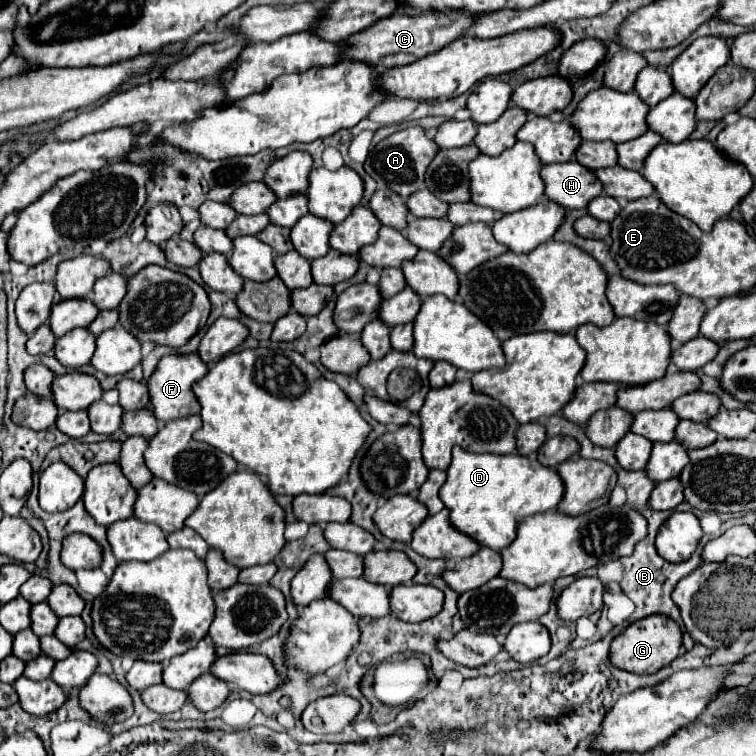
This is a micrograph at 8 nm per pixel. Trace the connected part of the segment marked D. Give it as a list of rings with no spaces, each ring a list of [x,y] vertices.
[[[454,448],[452,464],[446,472],[448,478],[440,490],[440,498],[450,510],[450,522],[492,550],[510,546],[522,518],[554,510],[564,496],[560,474],[542,466],[536,458],[530,460],[530,456],[522,454],[472,454]]]

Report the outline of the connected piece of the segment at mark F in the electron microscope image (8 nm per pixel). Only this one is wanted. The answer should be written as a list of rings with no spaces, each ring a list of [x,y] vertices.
[[[198,352],[164,356],[156,366],[156,372],[148,380],[154,416],[162,422],[170,422],[170,420],[184,418],[184,416],[190,416],[190,414],[200,414],[200,402],[198,402],[196,394],[192,392],[192,384],[206,374],[208,374],[208,364],[202,362]]]

